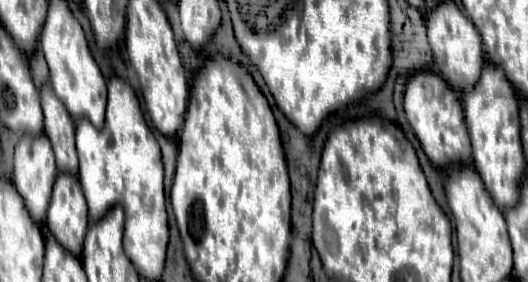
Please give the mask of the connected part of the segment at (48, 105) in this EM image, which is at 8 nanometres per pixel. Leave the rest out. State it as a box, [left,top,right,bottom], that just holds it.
[40,86,78,176]

